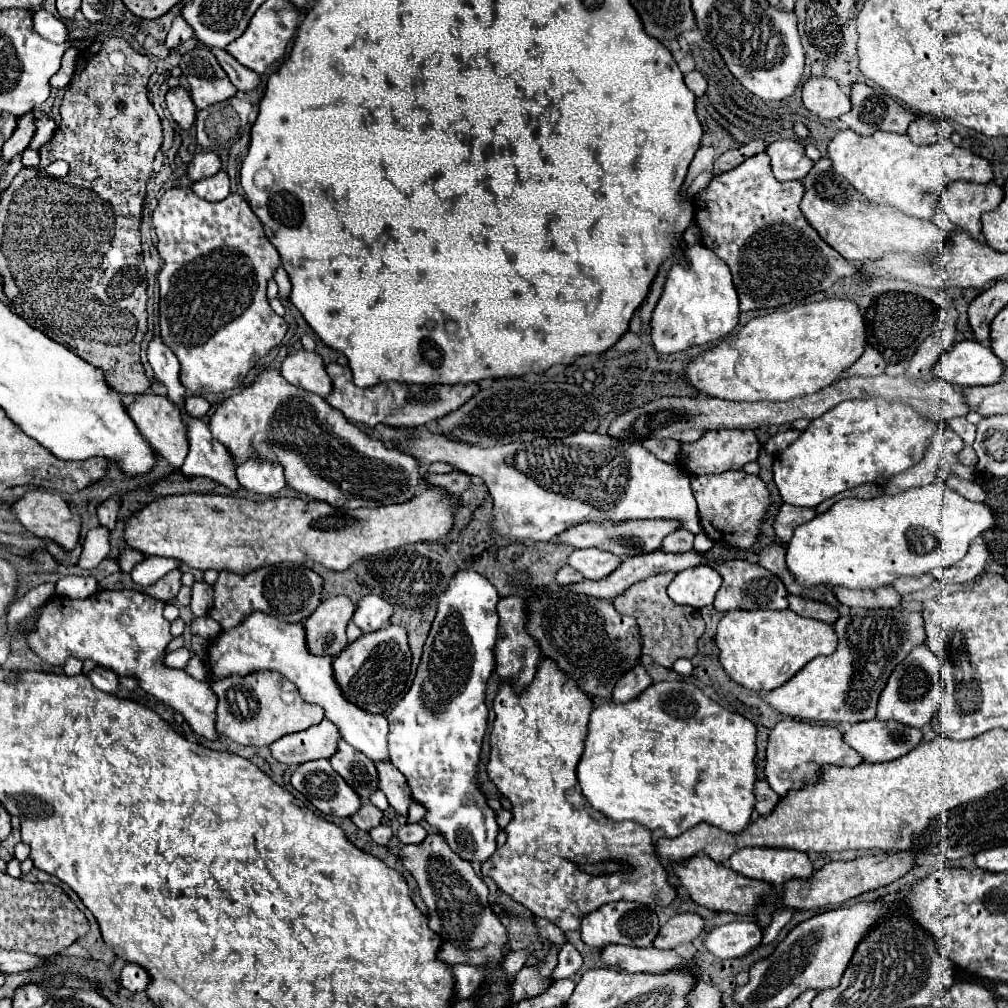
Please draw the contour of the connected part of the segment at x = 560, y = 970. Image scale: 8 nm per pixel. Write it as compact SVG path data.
M566 943L562 945L560 953L558 953L558 965L552 973L552 979L566 979L566 977L572 977L574 973L578 973L578 969L582 967L582 957L580 953L576 951L574 945Z

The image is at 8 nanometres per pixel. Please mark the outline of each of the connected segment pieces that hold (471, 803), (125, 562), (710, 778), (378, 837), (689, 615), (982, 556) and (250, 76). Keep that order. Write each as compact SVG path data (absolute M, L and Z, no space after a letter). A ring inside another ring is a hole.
M462 567L450 579L448 587L438 595L436 617L424 643L424 655L416 671L416 679L404 699L394 705L388 715L390 761L406 777L414 801L426 807L426 821L436 827L448 841L450 849L462 859L484 863L496 851L498 823L496 813L486 805L486 797L476 787L476 767L480 761L484 733L488 729L488 709L484 705L486 681L494 671L494 641L498 629L496 587L480 573Z
M120 547L118 565L120 565L120 569L122 569L122 571L130 573L130 571L132 571L132 567L134 567L136 563L140 563L142 559L144 559L144 555L142 555L142 553L138 553L138 551L130 549L130 547Z
M662 681L650 685L638 699L622 705L600 703L588 725L578 763L578 783L586 801L614 821L634 821L650 831L678 837L698 823L710 823L728 833L740 833L754 811L754 755L756 727L746 717L708 699L690 681Z
M378 825L378 827L374 827L370 831L370 837L372 837L372 841L376 841L380 845L386 845L388 839L392 837L392 829L388 825Z
M660 573L660 575L648 577L644 581L630 585L622 595L614 599L614 607L618 609L618 613L636 617L642 639L644 639L642 653L652 657L652 661L668 669L680 657L692 659L696 655L696 641L704 633L704 619L698 609L684 607L684 605L670 601L666 587L672 579L674 579L674 573Z
M972 543L966 557L962 561L958 561L954 567L948 567L948 569L934 569L932 575L942 581L942 583L948 583L948 585L956 585L956 583L968 583L972 581L974 577L978 577L986 563L988 563L988 549L986 545L982 543Z
M212 47L212 53L216 55L220 67L226 71L226 75L230 77L230 81L234 83L234 87L238 91L252 91L252 89L256 89L256 85L260 83L260 75L258 73L254 73L248 67L240 65L226 49Z

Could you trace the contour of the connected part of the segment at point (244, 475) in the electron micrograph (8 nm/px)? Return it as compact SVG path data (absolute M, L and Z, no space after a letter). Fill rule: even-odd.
M250 459L240 463L236 467L236 477L244 489L262 495L274 495L286 485L282 465L262 459Z

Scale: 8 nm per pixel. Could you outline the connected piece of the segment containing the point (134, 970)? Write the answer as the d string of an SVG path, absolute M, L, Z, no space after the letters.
M126 963L122 967L122 971L120 971L120 983L130 993L142 993L148 987L150 977L148 977L148 973L140 965Z

